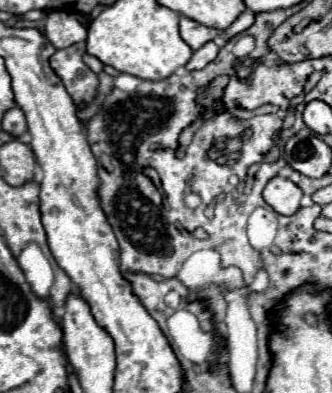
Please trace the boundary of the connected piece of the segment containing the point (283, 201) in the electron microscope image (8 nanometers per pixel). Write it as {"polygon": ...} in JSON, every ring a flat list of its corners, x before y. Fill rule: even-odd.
{"polygon":[[272,177,268,185,264,187,264,201,282,215,292,215,298,211,302,199,302,191,296,183,292,183,286,177]]}

